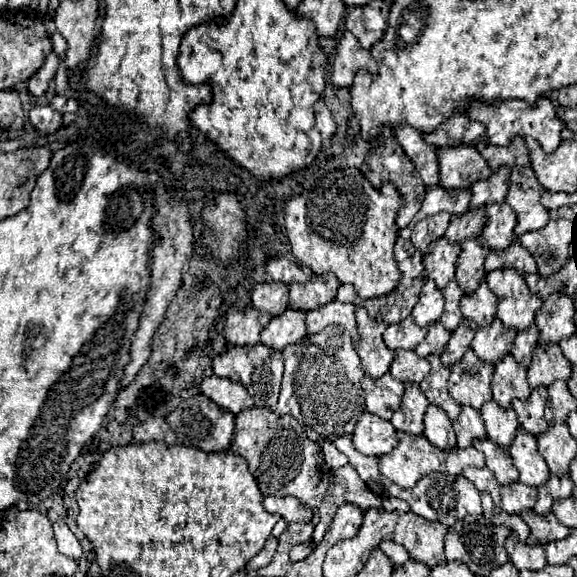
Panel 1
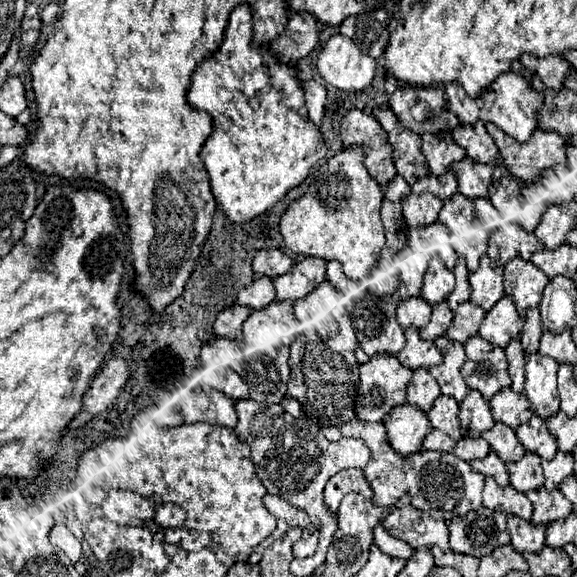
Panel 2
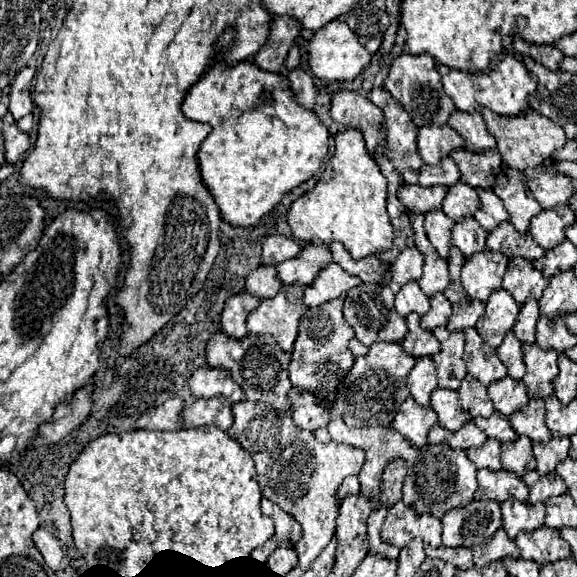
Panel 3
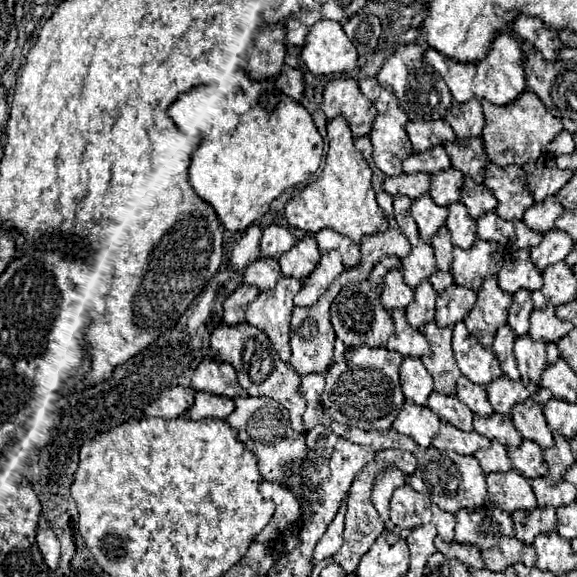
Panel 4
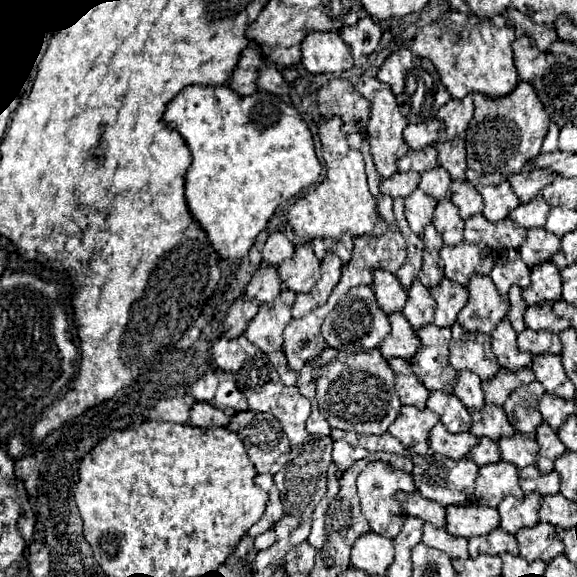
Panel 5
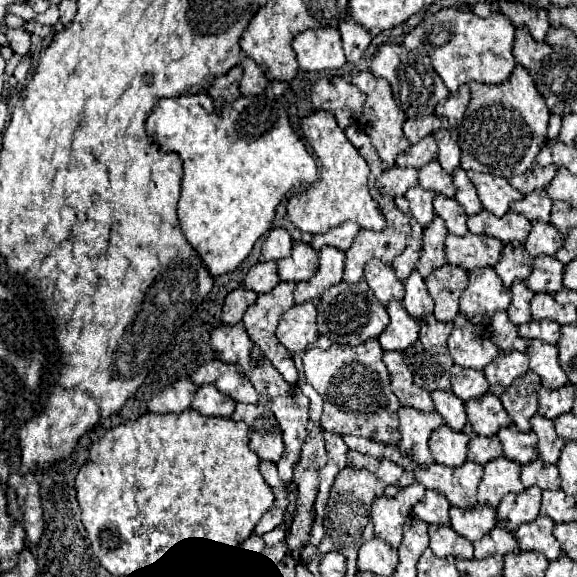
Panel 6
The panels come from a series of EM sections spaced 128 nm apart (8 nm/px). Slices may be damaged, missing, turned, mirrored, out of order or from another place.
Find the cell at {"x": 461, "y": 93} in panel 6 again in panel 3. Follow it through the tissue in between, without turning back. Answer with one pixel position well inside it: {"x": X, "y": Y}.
{"x": 471, "y": 127}

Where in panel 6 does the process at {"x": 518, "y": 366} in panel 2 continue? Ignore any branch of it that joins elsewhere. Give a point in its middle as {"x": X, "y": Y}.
{"x": 504, "y": 333}

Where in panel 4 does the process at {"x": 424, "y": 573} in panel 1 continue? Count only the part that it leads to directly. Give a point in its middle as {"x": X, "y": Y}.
{"x": 422, "y": 542}

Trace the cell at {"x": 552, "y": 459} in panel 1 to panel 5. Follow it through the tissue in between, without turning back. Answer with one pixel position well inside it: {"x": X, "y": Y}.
{"x": 554, "y": 411}

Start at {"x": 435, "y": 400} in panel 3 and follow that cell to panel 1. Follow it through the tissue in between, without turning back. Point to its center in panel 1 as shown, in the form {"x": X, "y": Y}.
{"x": 438, "y": 427}

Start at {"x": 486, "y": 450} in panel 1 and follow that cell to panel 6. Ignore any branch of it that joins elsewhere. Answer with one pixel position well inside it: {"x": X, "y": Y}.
{"x": 486, "y": 415}

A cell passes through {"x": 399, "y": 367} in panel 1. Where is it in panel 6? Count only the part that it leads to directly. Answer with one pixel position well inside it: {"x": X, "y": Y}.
{"x": 404, "y": 331}

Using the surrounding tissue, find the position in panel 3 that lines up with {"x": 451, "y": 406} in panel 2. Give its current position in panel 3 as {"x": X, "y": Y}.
{"x": 451, "y": 400}

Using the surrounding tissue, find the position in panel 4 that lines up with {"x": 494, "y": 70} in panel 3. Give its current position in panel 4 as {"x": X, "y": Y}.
{"x": 501, "y": 69}

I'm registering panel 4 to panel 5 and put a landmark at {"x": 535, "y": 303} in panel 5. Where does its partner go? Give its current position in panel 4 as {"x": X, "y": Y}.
{"x": 539, "y": 298}

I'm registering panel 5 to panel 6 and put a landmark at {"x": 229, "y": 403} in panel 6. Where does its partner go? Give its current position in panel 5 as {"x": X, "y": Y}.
{"x": 228, "y": 413}

